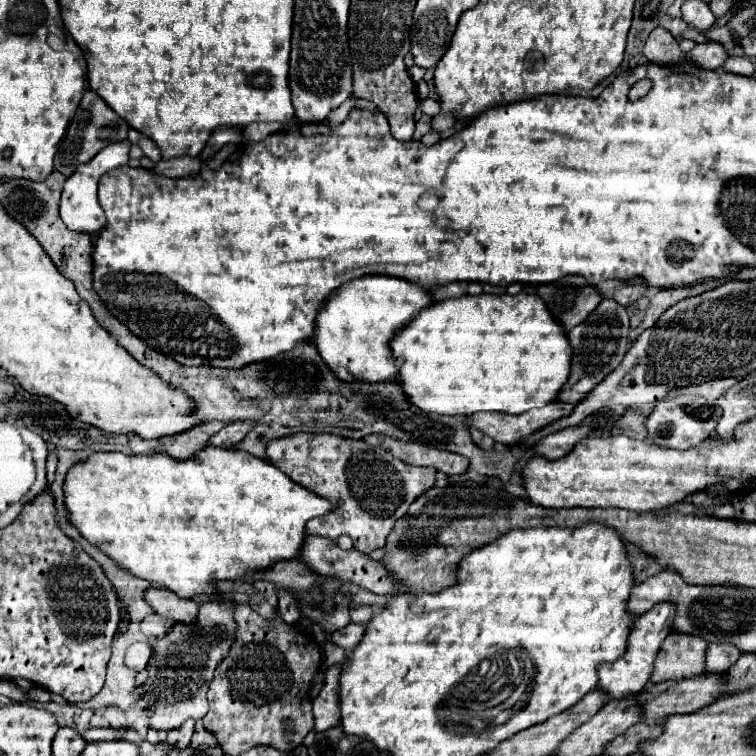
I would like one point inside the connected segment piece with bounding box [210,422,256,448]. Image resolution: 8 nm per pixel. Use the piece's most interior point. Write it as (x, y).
(230, 435)

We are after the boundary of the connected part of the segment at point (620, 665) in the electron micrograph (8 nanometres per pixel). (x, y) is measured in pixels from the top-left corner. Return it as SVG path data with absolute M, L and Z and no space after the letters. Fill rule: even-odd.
M672 602L656 604L646 614L638 616L636 618L636 628L632 630L632 634L628 638L626 654L622 658L618 658L616 662L608 662L608 664L600 664L598 666L598 676L600 676L598 686L602 690L606 690L612 698L620 698L624 694L642 690L648 684L650 676L652 676L654 660L656 660L656 654L658 654L664 638L672 632L674 618L676 618L676 606Z

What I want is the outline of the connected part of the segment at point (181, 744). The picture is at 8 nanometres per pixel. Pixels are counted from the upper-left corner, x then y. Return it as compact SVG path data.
M188 720L184 726L170 730L168 736L166 736L166 742L168 742L172 748L176 748L176 750L184 750L184 748L190 744L192 734L194 734L194 722Z

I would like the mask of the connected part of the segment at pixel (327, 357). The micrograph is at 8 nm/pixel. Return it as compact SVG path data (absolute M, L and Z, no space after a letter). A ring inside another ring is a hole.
M368 276L358 278L356 282L346 282L322 306L316 318L314 344L330 370L344 382L396 380L400 362L396 362L392 354L390 338L432 302L434 300L426 290L412 286L412 282L400 282L400 278Z

